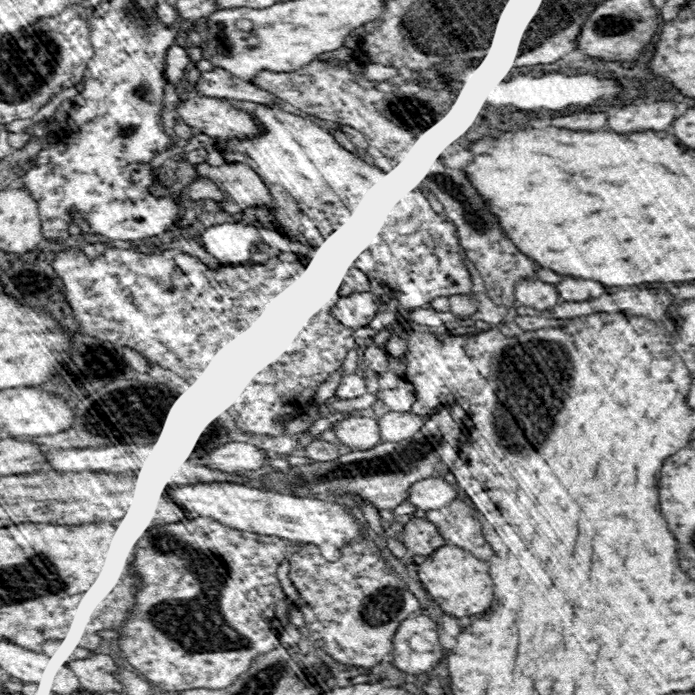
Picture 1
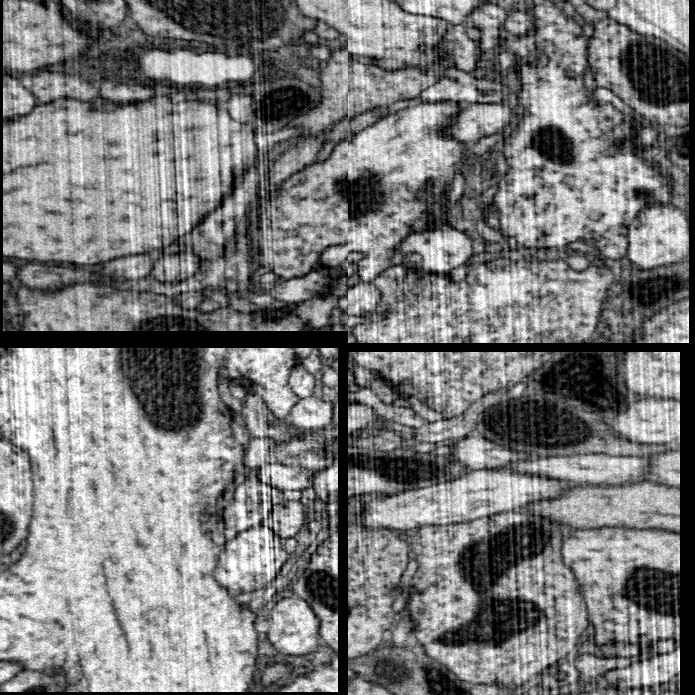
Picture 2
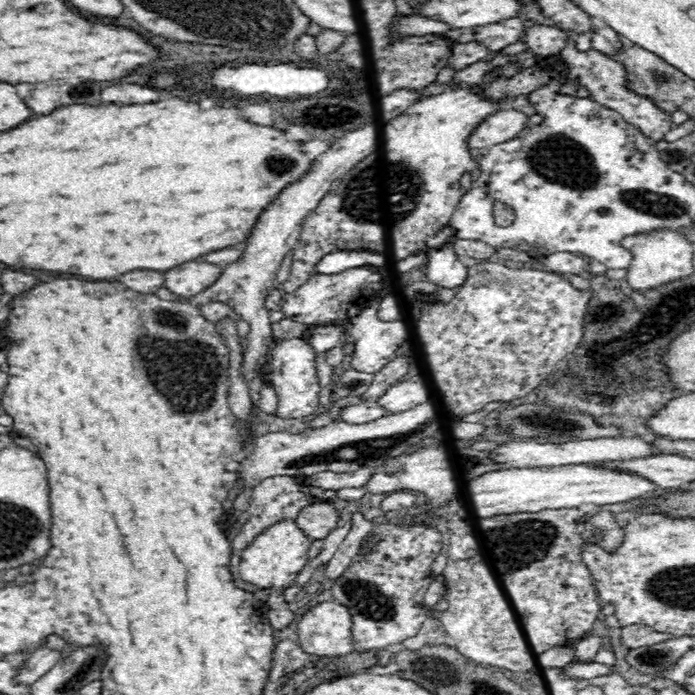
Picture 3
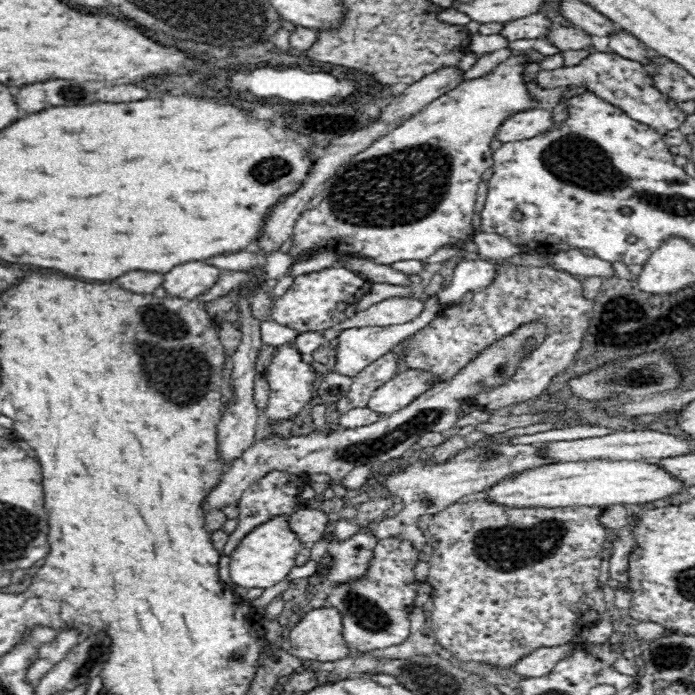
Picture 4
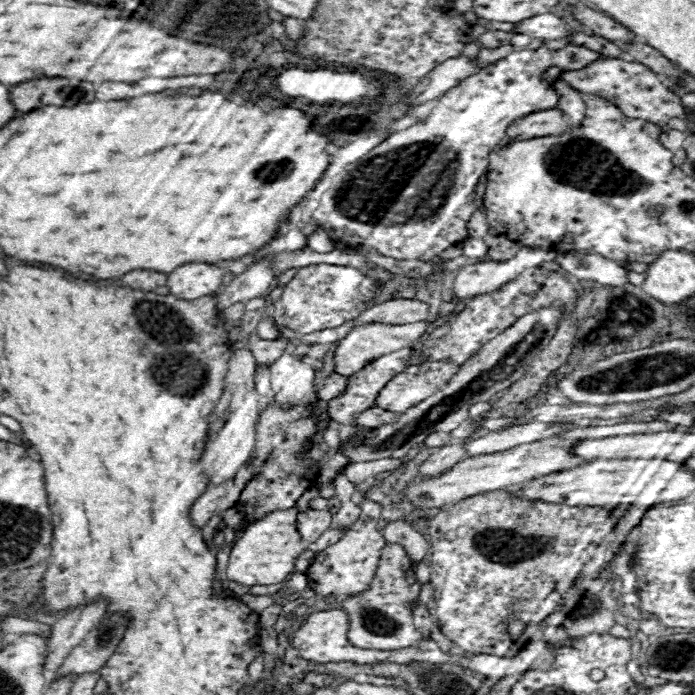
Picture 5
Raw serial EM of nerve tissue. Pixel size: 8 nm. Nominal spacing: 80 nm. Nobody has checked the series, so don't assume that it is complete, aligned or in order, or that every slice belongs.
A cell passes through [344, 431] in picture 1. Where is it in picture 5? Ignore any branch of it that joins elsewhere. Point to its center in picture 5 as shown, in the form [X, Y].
[416, 383]

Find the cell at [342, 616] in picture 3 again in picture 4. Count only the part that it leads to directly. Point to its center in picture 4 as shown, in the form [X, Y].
[319, 636]

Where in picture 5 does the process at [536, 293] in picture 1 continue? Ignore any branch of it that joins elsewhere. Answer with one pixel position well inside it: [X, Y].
[192, 281]

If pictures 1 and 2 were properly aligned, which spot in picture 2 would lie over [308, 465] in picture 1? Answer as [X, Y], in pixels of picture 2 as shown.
[390, 456]

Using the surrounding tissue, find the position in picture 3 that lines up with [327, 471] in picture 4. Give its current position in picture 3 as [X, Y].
[341, 467]

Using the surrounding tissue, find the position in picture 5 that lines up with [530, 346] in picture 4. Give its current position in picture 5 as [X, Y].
[530, 346]

